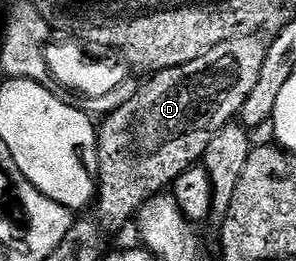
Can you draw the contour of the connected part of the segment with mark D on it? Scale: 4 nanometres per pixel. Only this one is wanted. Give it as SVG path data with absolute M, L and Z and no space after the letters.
M258 34L242 35L240 39L230 39L211 47L201 57L185 65L154 72L148 78L151 80L147 84L144 82L139 92L129 97L121 109L113 109L113 113L102 116L97 127L99 178L93 204L101 230L121 230L130 219L132 222L138 216L144 203L166 192L178 175L202 160L205 149L209 149L209 141L213 141L219 130L238 116L249 93L253 93L253 85L257 85L257 77L261 77L268 40L259 38L263 37Z

